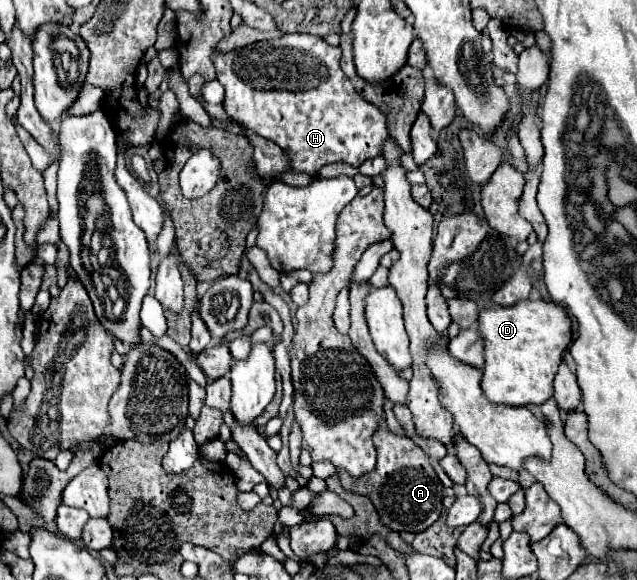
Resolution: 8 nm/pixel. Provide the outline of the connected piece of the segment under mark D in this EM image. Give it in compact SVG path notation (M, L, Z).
M520 301L512 307L490 307L480 311L478 319L478 329L484 335L484 379L482 379L482 389L486 397L494 403L504 403L504 405L542 405L552 397L552 381L558 371L558 365L562 363L562 353L566 347L572 343L572 321L568 313L554 301Z

